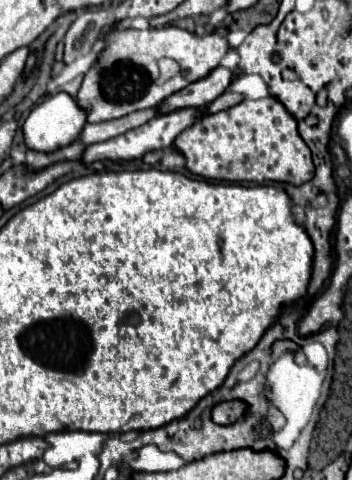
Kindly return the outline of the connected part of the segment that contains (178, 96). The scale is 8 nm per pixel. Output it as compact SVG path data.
M218 67L204 81L194 81L192 85L188 85L188 89L182 89L180 93L174 93L172 97L164 99L160 113L164 115L164 113L172 113L184 107L208 105L218 95L222 95L230 83L232 83L232 71L226 67Z

